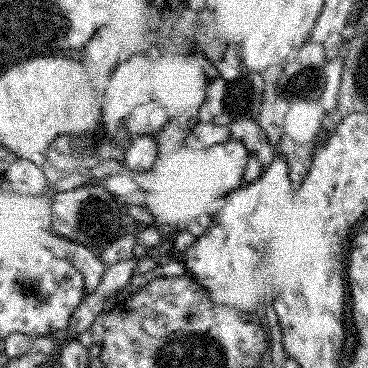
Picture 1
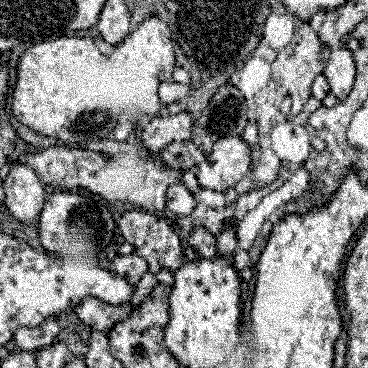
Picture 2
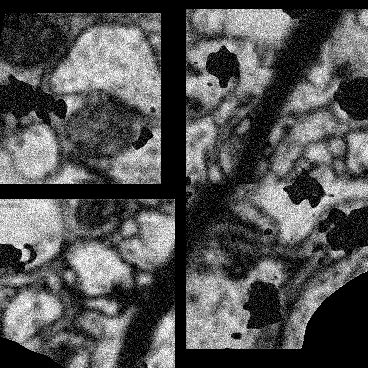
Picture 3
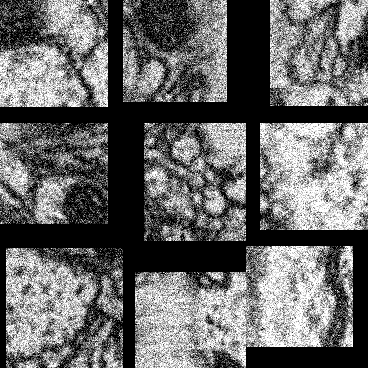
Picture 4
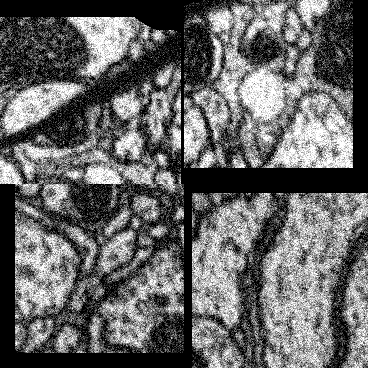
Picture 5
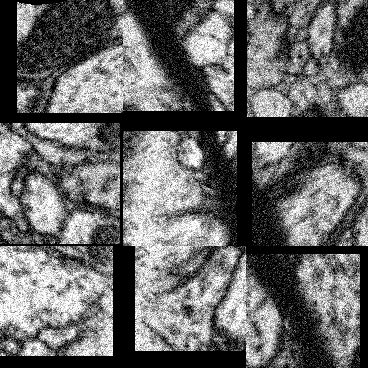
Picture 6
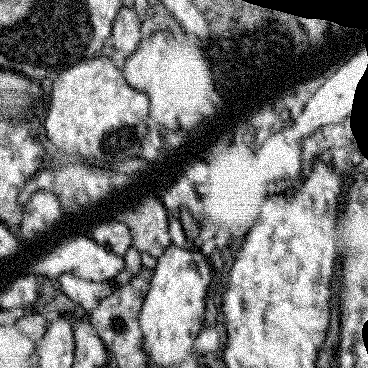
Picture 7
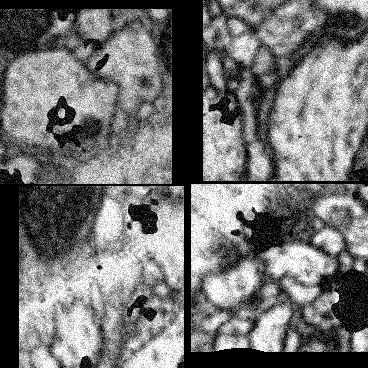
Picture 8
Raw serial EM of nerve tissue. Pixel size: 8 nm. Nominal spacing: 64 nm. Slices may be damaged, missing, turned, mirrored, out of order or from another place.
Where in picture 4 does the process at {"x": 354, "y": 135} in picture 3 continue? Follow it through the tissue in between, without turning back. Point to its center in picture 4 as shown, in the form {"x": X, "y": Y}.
{"x": 356, "y": 3}

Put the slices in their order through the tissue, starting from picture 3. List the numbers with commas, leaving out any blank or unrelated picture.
3, 8, 7, 2, 6, 4, 5, 1

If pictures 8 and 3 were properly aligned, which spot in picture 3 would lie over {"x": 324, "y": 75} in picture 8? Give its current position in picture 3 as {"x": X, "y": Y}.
{"x": 229, "y": 262}

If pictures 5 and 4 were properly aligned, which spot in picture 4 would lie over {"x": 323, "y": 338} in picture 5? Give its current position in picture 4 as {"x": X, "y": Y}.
{"x": 318, "y": 306}

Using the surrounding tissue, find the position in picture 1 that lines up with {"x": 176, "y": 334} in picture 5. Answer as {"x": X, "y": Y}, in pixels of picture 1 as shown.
{"x": 184, "y": 351}

